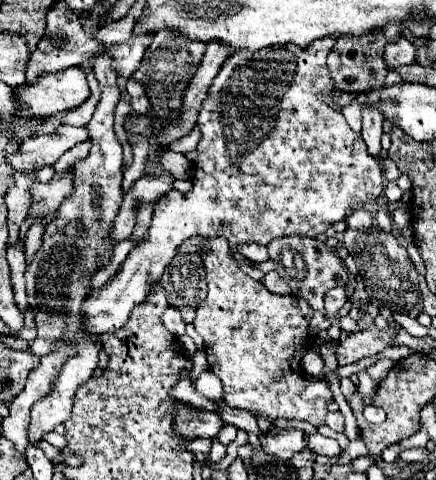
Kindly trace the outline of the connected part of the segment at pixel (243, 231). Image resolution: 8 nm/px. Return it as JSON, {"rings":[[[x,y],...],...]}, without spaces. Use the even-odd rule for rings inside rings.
{"rings":[[[327,37],[327,41],[313,41],[307,47],[299,47],[299,45],[283,45],[283,47],[267,47],[267,49],[259,49],[255,53],[247,51],[247,49],[239,49],[235,51],[223,65],[223,69],[219,71],[219,75],[215,77],[215,83],[209,87],[209,95],[203,101],[203,107],[199,111],[199,121],[197,127],[201,129],[201,141],[199,141],[199,159],[195,161],[195,175],[193,175],[193,187],[187,193],[179,193],[179,191],[171,191],[167,193],[167,197],[163,197],[163,201],[157,201],[155,209],[153,209],[153,221],[151,227],[147,231],[147,237],[135,245],[135,249],[127,255],[127,259],[123,261],[123,265],[119,267],[119,271],[101,287],[101,289],[93,289],[91,295],[87,295],[87,301],[83,303],[83,313],[87,317],[87,331],[101,335],[101,333],[111,333],[119,327],[125,325],[131,309],[139,303],[143,303],[147,299],[147,295],[151,293],[153,285],[159,283],[165,267],[169,265],[169,261],[175,257],[175,251],[179,249],[179,245],[189,239],[189,237],[225,237],[229,241],[231,247],[241,245],[241,243],[257,243],[257,245],[267,245],[269,241],[277,239],[277,237],[285,237],[285,235],[305,235],[305,237],[315,237],[319,233],[325,233],[331,223],[335,221],[343,221],[347,217],[347,209],[363,209],[373,205],[381,193],[383,193],[383,169],[379,165],[379,161],[367,153],[367,145],[363,141],[363,137],[359,133],[355,133],[349,123],[345,121],[343,113],[339,109],[333,109],[331,105],[327,105],[325,101],[321,101],[321,97],[331,97],[335,93],[339,93],[339,89],[335,89],[335,83],[329,75],[327,69],[327,55],[331,53],[335,45],[335,37]]]}

